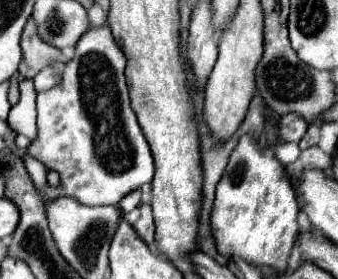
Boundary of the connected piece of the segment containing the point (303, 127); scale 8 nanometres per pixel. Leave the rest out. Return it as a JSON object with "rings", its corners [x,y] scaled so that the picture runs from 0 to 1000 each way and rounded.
{"rings":[[[873,405],[837,412],[825,427],[825,498],[885,513],[908,470],[908,434]]]}

